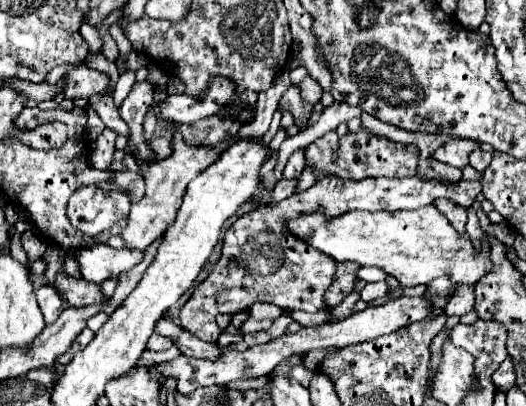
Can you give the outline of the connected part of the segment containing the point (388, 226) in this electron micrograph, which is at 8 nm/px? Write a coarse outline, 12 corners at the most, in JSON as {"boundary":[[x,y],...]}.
{"boundary":[[432,204],[290,220],[336,262],[378,266],[402,286],[476,286],[480,250]]}

